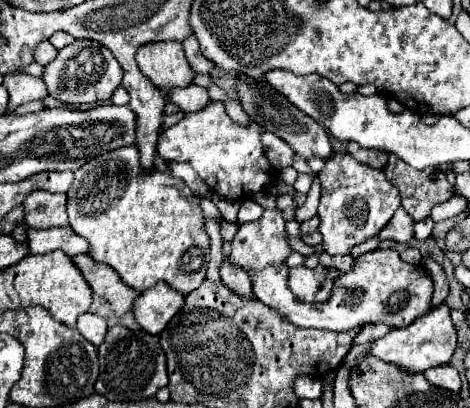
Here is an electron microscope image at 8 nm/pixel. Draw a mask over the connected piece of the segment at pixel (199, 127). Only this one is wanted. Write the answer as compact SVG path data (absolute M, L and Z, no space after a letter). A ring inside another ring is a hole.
M212 101L206 109L198 113L186 113L182 121L168 127L158 141L158 153L162 159L188 163L212 193L234 201L244 201L268 189L278 175L264 155L264 133L266 129L252 121L252 117L248 117L246 125L240 125L226 113L226 105L222 101Z

